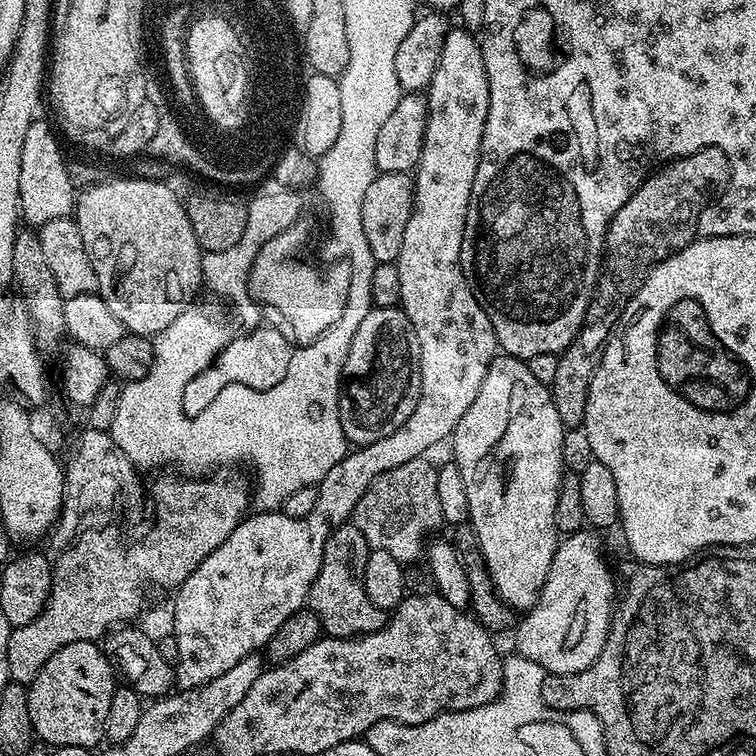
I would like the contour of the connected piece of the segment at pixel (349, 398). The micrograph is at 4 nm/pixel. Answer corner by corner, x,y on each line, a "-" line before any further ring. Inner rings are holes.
373,306
350,342
340,386
340,417
349,445
386,438
410,418
420,397
420,343
404,309

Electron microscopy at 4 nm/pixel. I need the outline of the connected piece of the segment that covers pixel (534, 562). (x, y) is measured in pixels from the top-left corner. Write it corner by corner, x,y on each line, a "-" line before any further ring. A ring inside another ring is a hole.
497,354
486,370
486,378
482,378
478,398
474,398
470,410
462,414
462,422
458,422
450,437
452,452
456,455
453,456
454,463
462,470
462,482
466,482
466,498
470,502
468,519
484,555
484,564
496,593
513,610
535,606
556,553
558,490
566,471
564,435
566,429
562,418
558,418
549,385
538,382
525,361
516,356

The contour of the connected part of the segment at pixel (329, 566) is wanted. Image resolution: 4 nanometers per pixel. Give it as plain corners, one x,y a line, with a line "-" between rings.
351,522
334,529
326,542
322,566
318,570
318,578
314,578
310,586
306,604
320,619
320,627
329,637
355,638
377,632
385,626
385,609
374,606
374,602
366,598
364,589
364,571
369,551
366,538
362,538
362,530
358,530
358,526

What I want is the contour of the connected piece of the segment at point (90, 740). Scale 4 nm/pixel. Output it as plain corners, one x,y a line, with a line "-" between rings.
87,640
86,642
74,642
70,646
62,646
42,666
38,678
28,688
29,716
33,733
45,740
48,746
61,748
62,746
82,746
95,749
99,740
105,739
104,727
106,726
106,714
110,710
110,698
114,698
118,687
118,680
114,675
114,664
106,655
99,643

